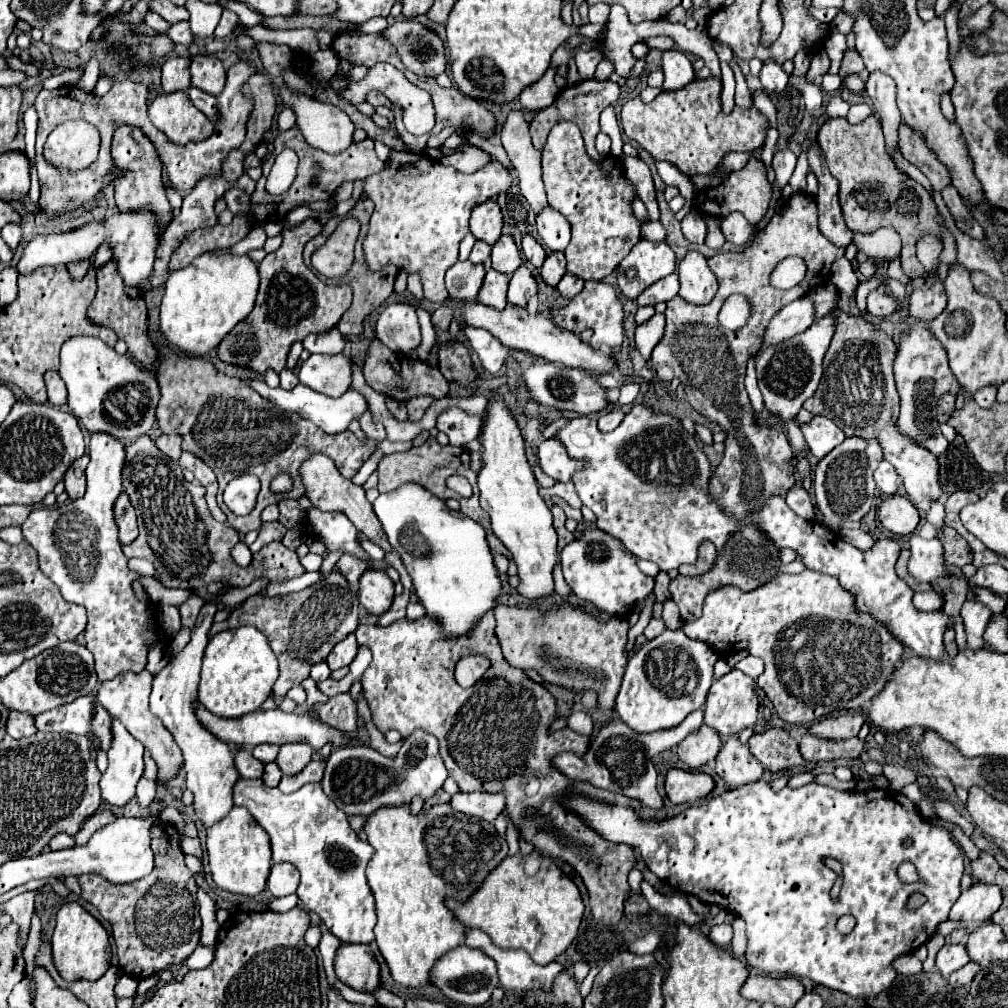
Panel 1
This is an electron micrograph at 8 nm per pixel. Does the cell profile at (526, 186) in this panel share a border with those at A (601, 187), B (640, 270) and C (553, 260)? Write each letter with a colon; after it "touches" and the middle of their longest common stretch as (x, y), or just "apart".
A: touches (542, 180)
B: apart
C: apart

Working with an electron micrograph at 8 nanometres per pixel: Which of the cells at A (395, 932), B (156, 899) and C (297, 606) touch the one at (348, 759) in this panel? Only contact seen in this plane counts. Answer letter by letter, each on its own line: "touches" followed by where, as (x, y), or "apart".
A: touches (387, 806)
B: apart
C: apart

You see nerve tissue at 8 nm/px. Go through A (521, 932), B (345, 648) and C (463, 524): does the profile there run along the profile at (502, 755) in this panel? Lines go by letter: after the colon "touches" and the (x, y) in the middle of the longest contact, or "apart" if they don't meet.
A: touches (543, 854)
B: touches (356, 639)
C: touches (460, 635)

